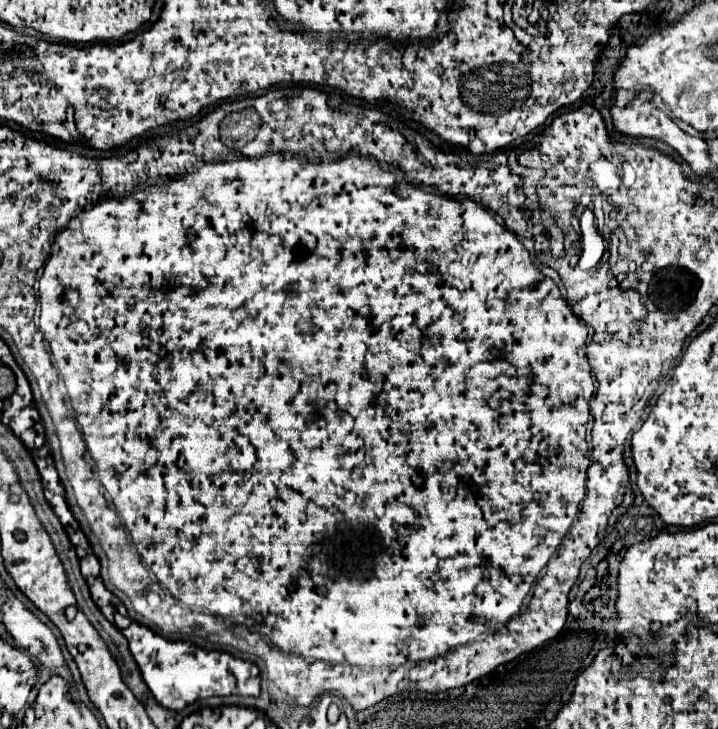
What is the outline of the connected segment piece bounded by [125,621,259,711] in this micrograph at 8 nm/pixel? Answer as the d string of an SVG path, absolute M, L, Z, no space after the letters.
M135 621L131 623L131 627L125 629L125 637L143 673L145 683L149 685L159 705L167 709L181 711L185 705L197 699L215 695L243 695L243 697L259 695L259 669L249 661L237 659L223 651L199 649L189 641L167 641Z

